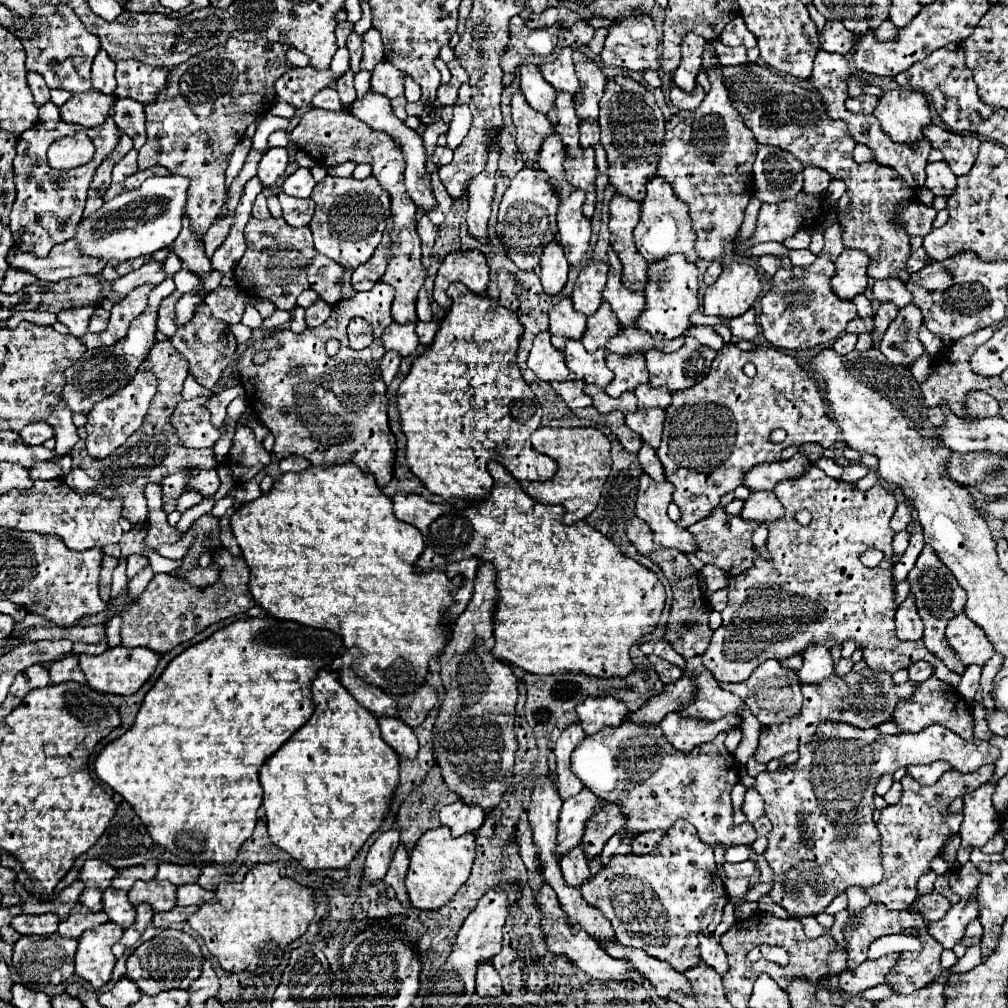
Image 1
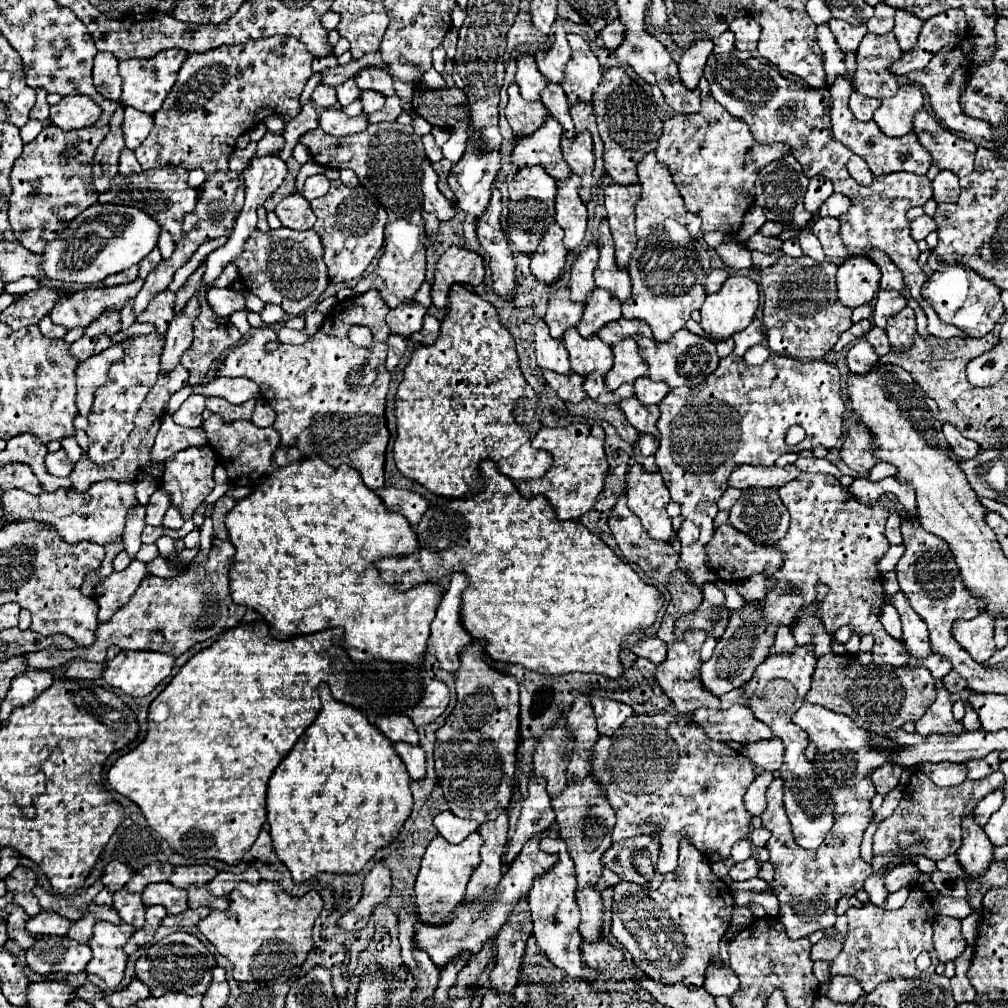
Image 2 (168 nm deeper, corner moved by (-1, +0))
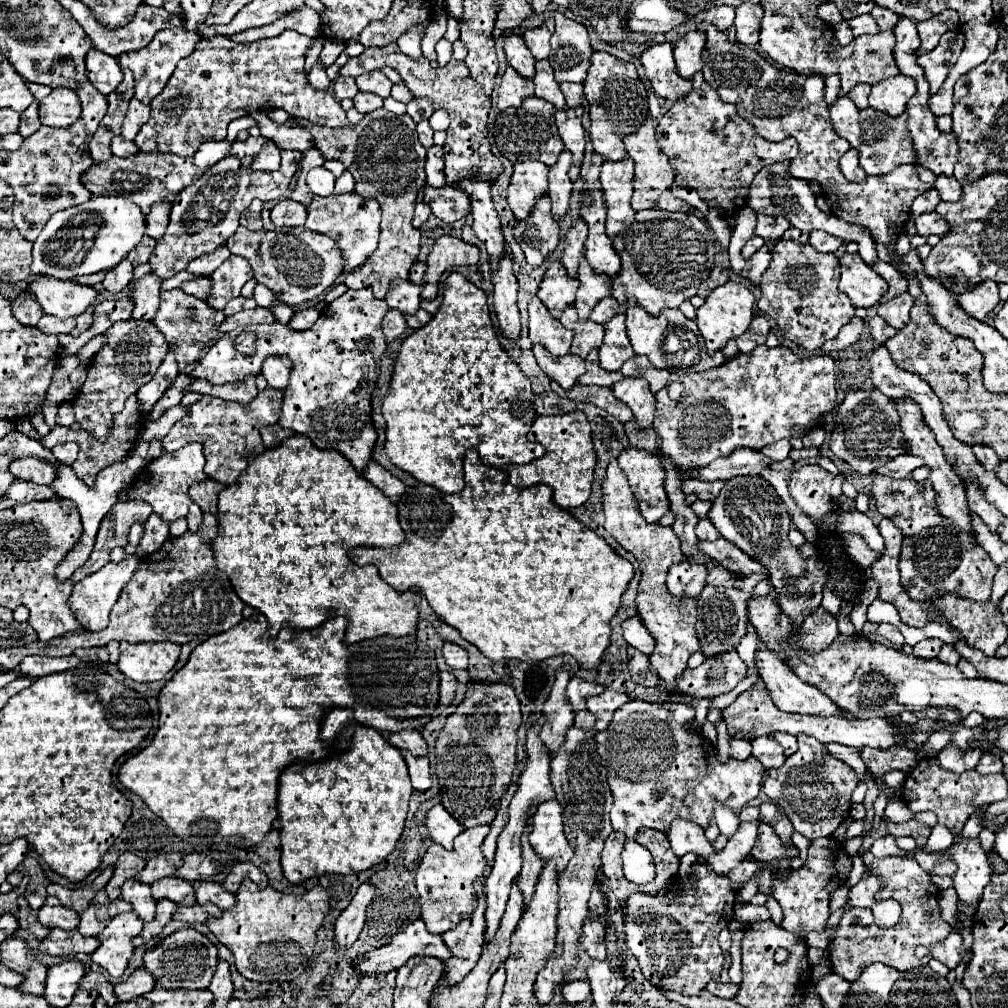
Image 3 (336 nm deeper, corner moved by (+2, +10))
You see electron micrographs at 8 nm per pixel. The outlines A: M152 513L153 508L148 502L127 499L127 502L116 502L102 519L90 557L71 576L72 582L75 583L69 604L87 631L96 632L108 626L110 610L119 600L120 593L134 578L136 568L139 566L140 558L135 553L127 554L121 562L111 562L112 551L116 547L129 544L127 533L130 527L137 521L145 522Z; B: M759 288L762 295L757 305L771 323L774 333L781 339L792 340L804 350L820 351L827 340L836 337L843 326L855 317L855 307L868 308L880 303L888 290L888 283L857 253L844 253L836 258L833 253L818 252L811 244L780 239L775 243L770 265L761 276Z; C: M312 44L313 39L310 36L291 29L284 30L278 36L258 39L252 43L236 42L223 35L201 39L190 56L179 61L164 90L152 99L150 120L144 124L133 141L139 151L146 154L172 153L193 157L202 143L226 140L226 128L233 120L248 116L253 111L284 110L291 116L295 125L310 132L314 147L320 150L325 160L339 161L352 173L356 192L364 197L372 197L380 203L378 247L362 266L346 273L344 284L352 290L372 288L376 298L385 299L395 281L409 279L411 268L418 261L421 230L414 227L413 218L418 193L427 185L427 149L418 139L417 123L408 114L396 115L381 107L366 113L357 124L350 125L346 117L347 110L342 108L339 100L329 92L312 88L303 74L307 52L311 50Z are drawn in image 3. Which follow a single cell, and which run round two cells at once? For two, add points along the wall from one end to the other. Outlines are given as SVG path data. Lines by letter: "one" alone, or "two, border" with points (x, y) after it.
A: two, border (110, 561), (92, 573), (75, 583)
B: two, border (839, 258), (840, 274), (837, 289), (851, 301), (854, 307)
C: two, border (292, 119), (300, 116), (319, 125), (330, 127), (349, 125)

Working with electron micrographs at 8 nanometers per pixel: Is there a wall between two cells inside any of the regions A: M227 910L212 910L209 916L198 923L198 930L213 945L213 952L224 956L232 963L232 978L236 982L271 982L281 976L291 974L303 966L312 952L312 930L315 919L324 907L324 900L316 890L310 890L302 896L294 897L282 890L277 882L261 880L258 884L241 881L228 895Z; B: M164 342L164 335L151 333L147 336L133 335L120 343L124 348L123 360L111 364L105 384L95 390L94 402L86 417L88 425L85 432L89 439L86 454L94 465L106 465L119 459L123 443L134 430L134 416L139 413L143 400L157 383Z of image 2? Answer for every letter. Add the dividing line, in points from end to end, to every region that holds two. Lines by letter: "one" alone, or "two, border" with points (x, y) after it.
A: one
B: one

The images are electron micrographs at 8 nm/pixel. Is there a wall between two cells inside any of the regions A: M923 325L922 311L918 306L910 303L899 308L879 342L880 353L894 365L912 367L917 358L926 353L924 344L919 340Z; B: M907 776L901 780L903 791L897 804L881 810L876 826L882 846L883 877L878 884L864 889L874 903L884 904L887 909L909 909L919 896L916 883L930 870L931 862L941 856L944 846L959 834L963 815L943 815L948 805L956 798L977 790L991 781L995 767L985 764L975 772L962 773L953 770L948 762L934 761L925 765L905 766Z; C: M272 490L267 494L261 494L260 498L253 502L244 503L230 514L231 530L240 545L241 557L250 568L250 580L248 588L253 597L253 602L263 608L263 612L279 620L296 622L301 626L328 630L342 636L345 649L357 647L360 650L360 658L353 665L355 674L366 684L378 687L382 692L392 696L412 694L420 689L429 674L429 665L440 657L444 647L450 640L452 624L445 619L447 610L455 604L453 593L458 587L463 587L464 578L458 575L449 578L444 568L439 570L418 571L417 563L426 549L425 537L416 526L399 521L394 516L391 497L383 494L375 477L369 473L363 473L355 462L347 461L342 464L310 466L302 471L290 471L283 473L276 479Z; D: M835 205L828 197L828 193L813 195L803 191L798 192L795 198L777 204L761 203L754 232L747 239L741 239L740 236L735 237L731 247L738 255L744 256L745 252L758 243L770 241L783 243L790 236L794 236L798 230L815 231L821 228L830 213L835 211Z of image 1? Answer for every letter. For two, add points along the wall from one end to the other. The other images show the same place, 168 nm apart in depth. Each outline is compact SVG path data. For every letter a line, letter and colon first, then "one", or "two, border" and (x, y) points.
A: one
B: two, border (952, 770), (948, 769), (929, 785), (922, 785), (913, 777), (907, 775)
C: one
D: one

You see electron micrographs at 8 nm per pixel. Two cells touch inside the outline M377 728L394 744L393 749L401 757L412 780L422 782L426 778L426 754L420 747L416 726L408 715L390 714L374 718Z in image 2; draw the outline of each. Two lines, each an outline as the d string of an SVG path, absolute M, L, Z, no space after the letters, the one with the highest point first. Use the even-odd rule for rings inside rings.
M390 714L374 718L377 728L383 732L391 743L404 742L415 747L420 747L420 737L416 726L408 718L408 715Z
M404 742L394 744L393 749L401 757L412 780L422 782L426 778L426 754L422 747Z

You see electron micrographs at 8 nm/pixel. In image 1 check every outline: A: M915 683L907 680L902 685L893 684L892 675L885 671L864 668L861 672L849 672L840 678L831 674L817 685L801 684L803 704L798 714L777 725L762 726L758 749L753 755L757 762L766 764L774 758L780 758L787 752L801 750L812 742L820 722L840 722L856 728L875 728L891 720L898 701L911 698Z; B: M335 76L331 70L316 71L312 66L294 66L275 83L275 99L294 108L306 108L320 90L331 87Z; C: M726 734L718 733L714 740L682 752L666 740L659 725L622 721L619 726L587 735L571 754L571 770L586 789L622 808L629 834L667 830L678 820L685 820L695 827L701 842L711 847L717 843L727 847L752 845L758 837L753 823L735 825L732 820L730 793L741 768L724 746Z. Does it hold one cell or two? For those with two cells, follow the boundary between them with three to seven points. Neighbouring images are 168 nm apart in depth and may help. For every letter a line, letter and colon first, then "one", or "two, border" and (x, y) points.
A: one
B: one
C: one

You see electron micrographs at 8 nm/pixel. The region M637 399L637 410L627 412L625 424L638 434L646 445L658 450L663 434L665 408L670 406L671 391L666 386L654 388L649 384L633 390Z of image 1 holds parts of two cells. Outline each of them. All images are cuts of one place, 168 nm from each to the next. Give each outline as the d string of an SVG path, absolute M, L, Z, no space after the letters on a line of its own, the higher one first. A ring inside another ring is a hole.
M649 384L638 386L633 390L637 399L637 409L663 408L670 406L671 391L666 386L654 388Z
M663 408L637 409L635 412L626 413L625 424L638 434L643 443L657 451L661 444L664 419L665 409Z

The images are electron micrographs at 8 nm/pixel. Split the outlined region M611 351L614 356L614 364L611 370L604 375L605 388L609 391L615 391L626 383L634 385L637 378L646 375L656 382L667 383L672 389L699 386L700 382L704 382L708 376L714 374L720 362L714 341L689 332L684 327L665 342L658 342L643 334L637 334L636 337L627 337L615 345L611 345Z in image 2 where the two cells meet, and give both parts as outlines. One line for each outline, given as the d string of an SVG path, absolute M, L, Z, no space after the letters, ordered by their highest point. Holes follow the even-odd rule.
M684 327L665 342L658 342L643 334L637 334L634 339L641 358L647 362L649 378L656 382L665 382L672 389L699 386L700 382L704 382L708 376L714 374L719 366L720 357L716 352L716 343L710 338L689 332Z
M634 337L621 339L611 345L614 364L611 370L604 375L605 388L615 391L623 384L634 385L637 378L648 375L648 365L638 351Z

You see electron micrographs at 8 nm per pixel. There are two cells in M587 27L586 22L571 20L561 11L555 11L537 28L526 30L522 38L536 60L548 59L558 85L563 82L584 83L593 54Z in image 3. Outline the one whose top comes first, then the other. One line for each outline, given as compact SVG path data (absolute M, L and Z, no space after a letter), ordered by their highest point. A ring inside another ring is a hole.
M561 11L552 14L555 32L550 37L551 51L547 58L556 82L584 83L591 66L593 48L588 24L567 18Z
M548 15L540 26L531 28L531 30L528 29L522 35L529 52L536 60L544 60L550 56L550 37L554 32L555 19L552 15Z

